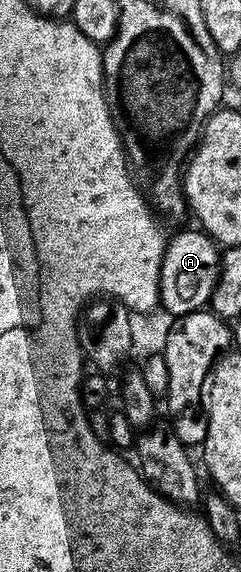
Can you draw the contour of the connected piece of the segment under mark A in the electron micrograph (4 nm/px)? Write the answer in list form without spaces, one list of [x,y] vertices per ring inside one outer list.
[[[203,230],[180,232],[164,246],[160,271],[159,307],[169,312],[169,317],[185,316],[201,311],[211,301],[214,286],[220,277],[222,252],[215,240]]]

